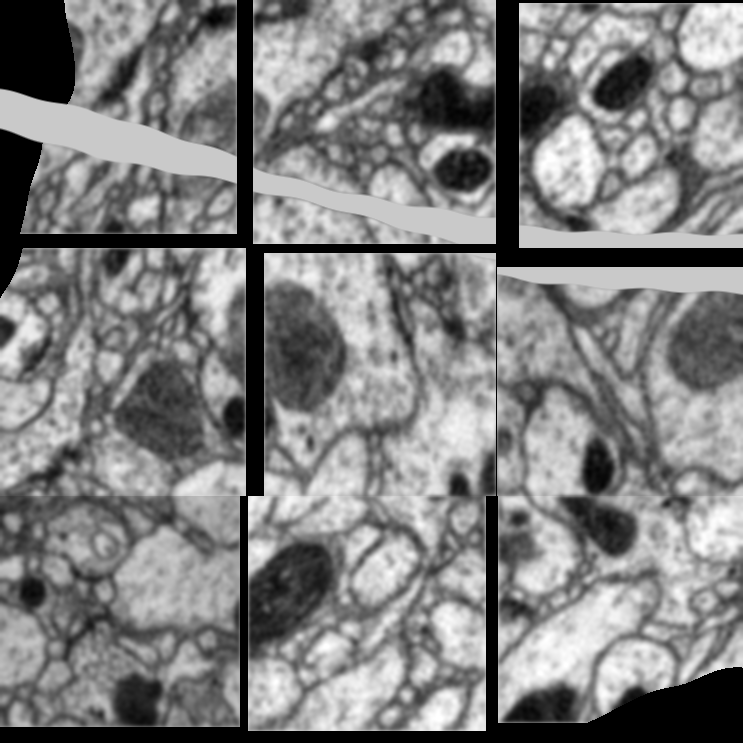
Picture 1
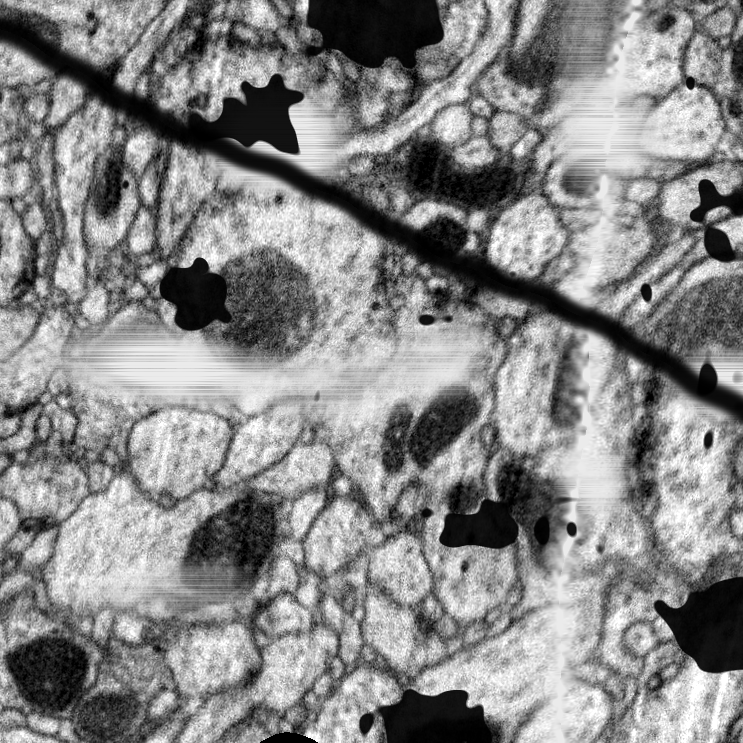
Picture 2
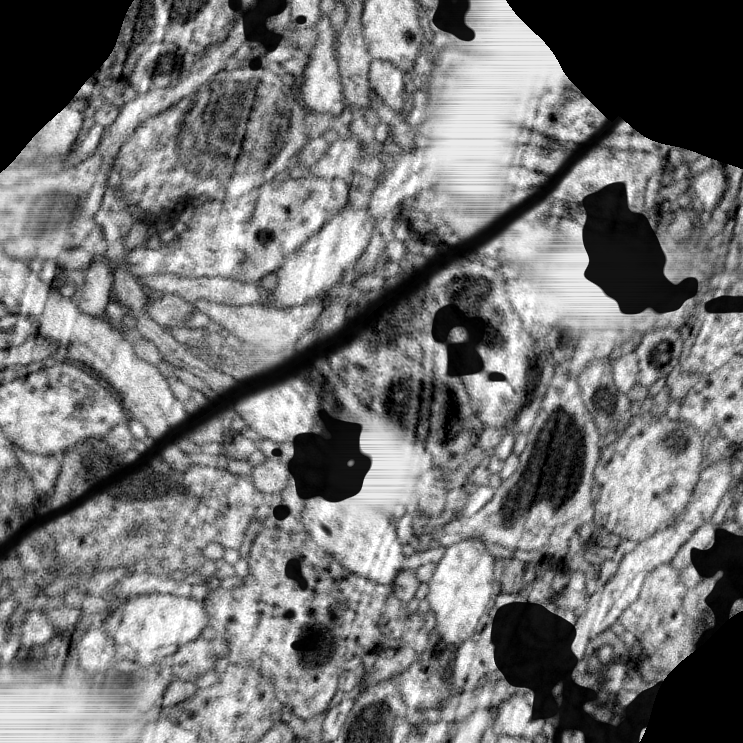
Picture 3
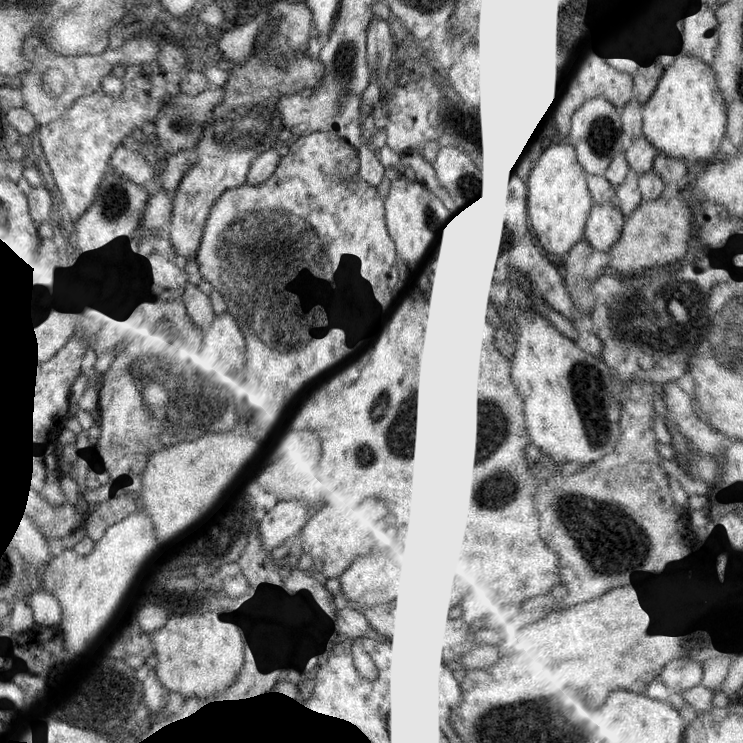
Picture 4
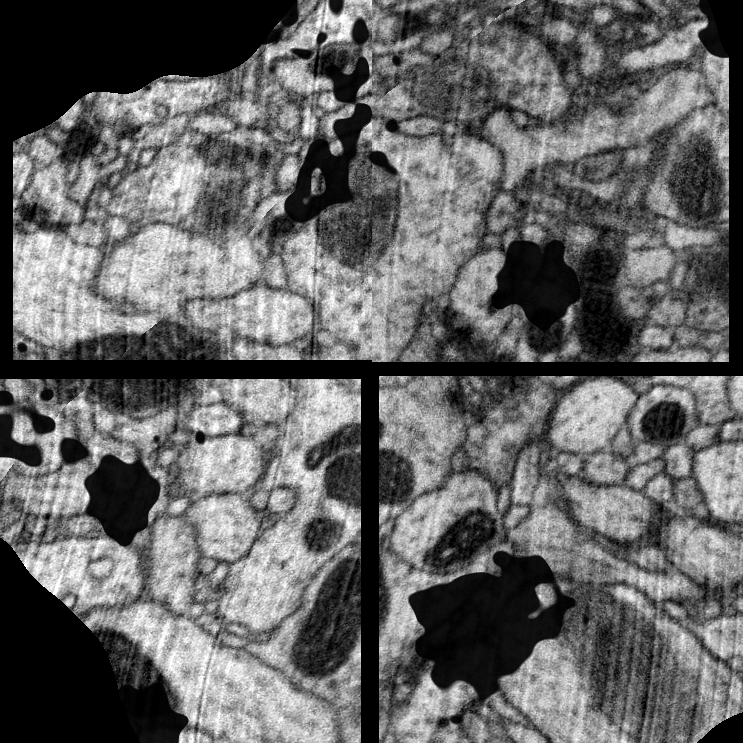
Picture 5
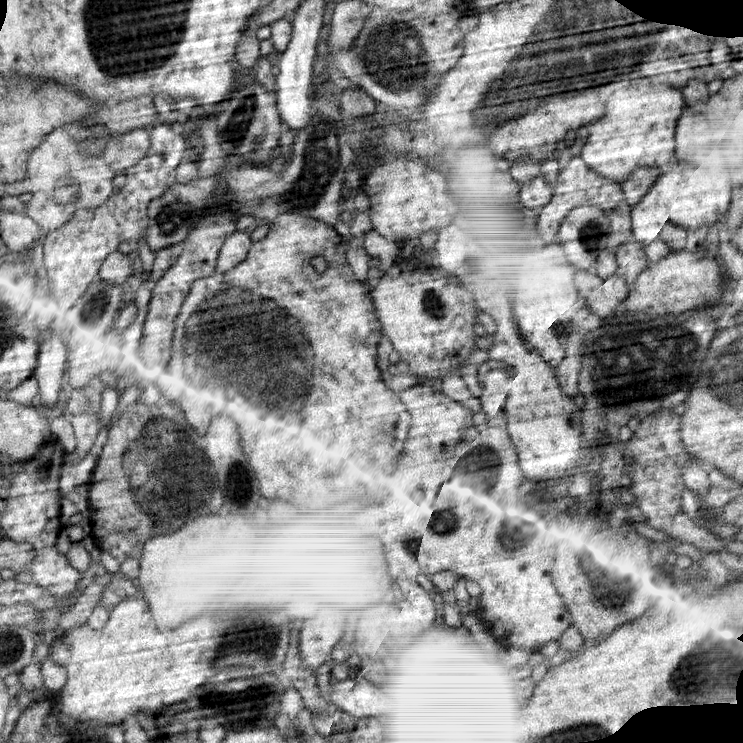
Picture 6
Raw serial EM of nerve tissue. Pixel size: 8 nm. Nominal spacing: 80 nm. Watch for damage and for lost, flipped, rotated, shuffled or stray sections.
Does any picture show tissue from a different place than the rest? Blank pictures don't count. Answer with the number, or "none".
3

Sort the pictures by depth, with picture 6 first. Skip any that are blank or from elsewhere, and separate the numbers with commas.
6, 4, 5, 2, 1

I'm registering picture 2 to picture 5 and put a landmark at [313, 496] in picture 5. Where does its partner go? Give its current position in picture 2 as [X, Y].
[422, 483]

